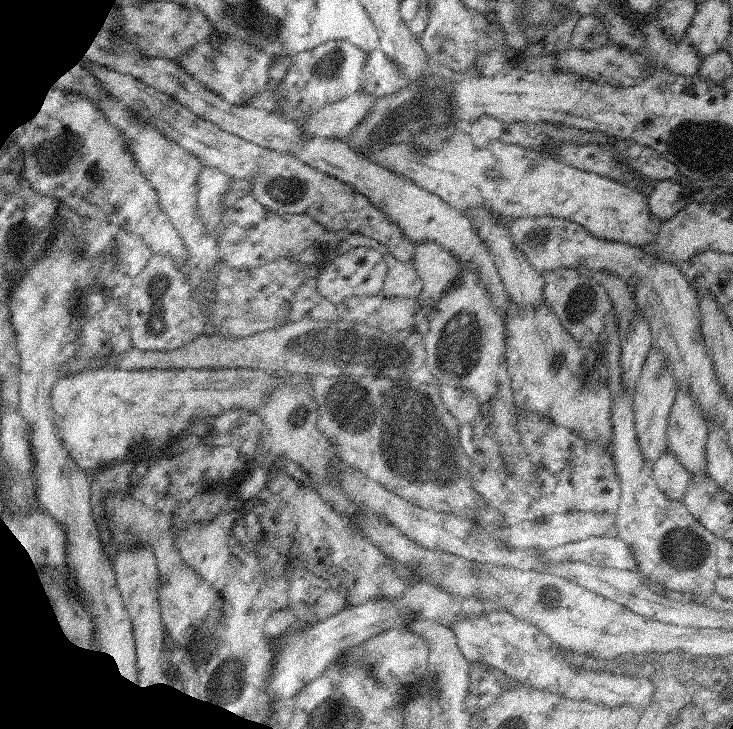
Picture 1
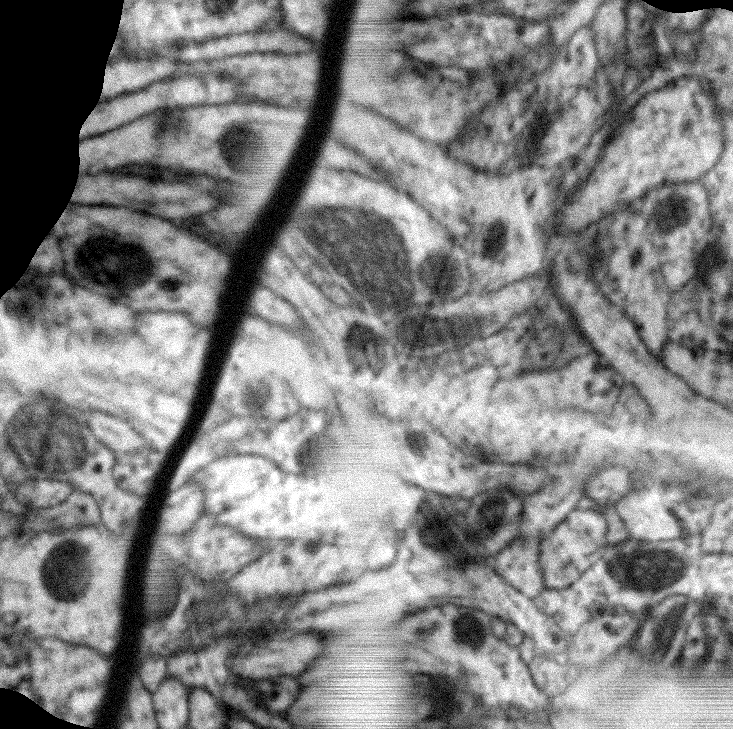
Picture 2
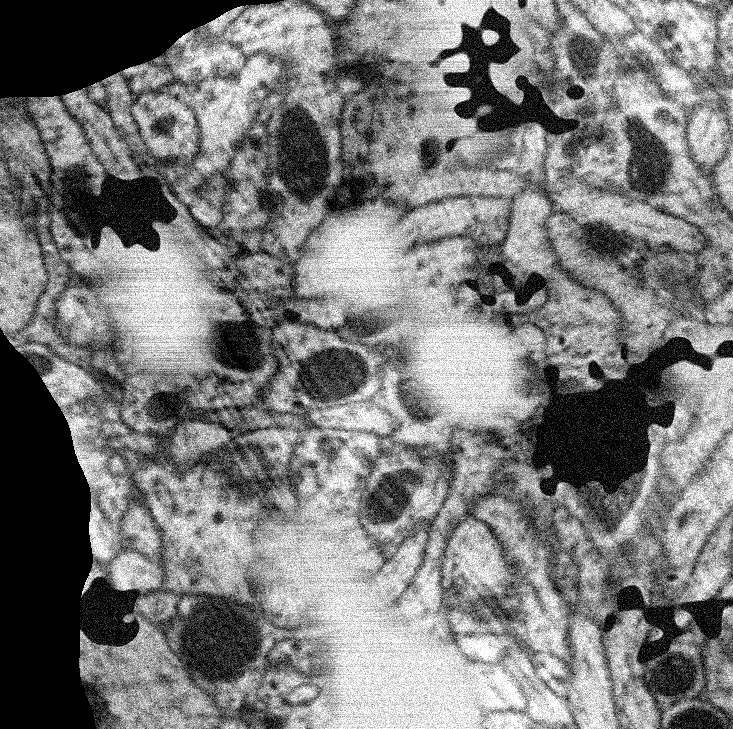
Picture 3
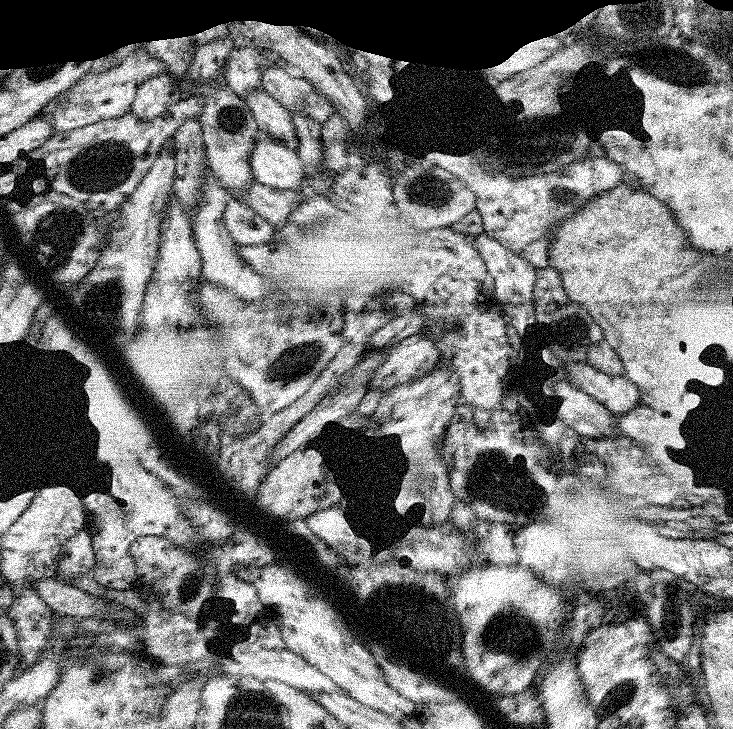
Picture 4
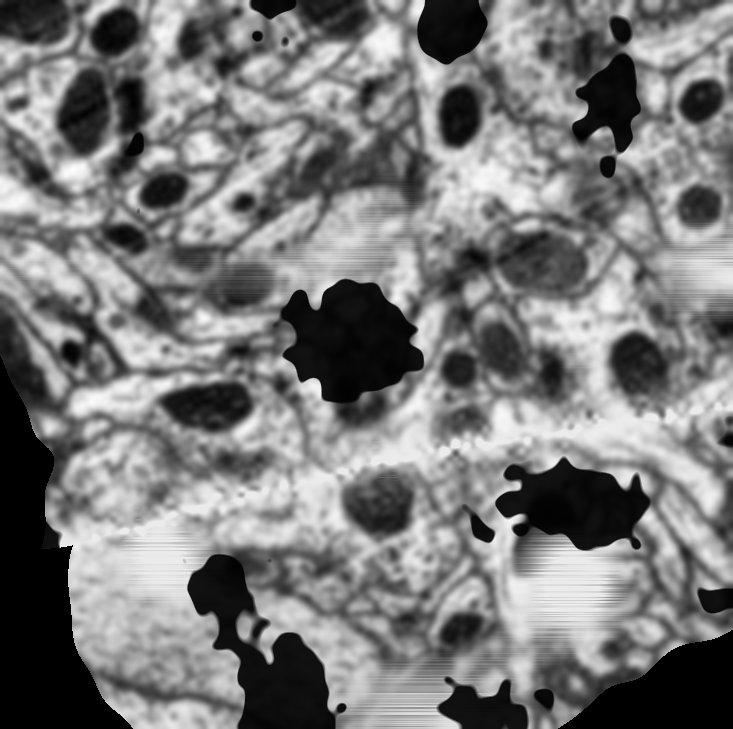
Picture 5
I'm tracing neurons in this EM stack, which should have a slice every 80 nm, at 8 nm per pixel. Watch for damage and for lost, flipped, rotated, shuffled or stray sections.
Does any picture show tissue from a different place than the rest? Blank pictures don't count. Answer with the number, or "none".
none

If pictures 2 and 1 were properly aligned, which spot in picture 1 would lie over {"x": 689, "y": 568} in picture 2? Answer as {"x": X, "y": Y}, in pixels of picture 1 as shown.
{"x": 214, "y": 8}

